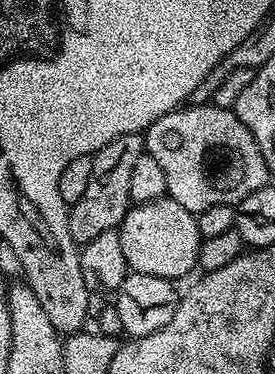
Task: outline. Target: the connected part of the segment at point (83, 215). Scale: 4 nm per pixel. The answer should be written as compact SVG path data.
M142 134L119 135L119 139L111 139L107 147L92 154L91 183L83 191L83 196L75 204L68 206L69 230L71 239L78 246L84 247L91 243L103 231L111 231L120 226L125 212L130 209L129 191L131 189L131 171L136 161L145 153L145 138Z

